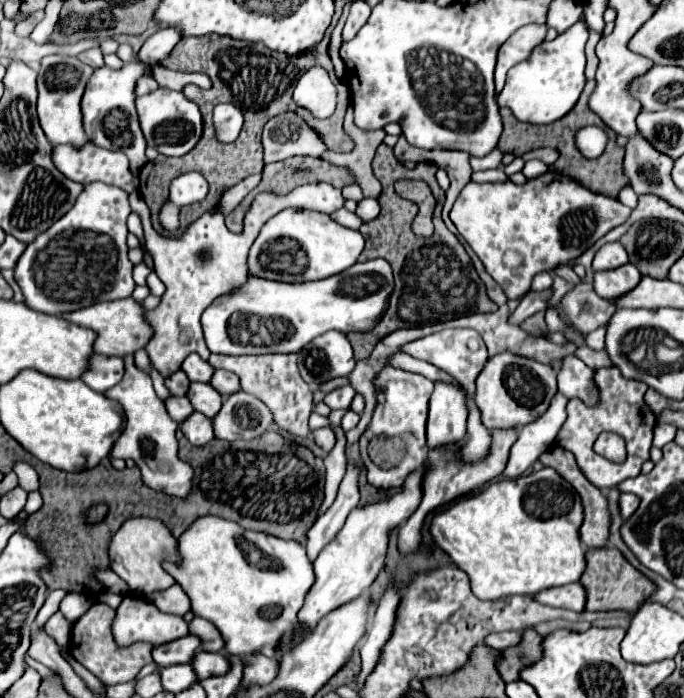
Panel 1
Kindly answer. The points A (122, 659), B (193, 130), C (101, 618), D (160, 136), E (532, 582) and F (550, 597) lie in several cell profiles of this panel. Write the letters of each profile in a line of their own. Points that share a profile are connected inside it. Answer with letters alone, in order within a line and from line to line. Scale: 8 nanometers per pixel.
A C
B D
E
F

